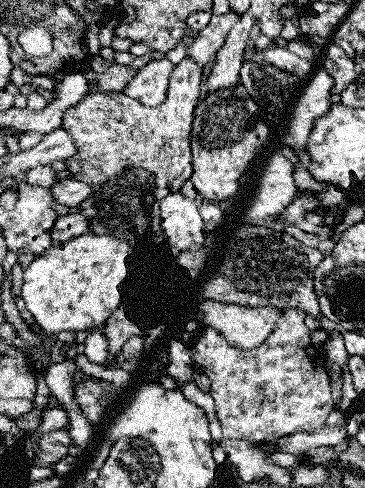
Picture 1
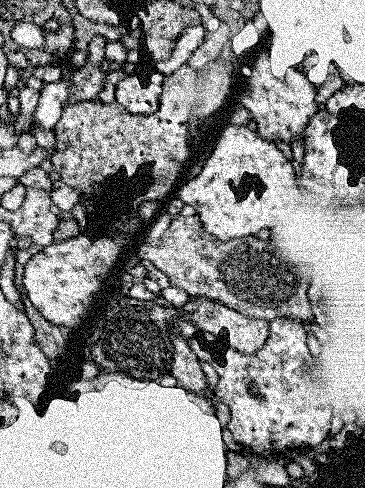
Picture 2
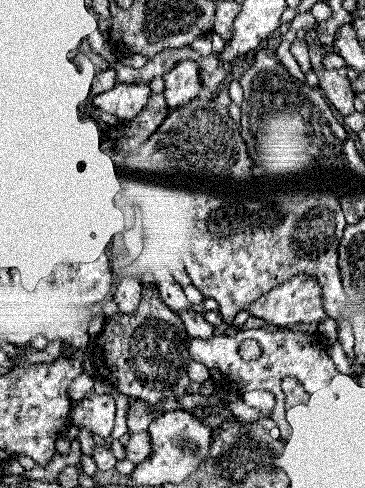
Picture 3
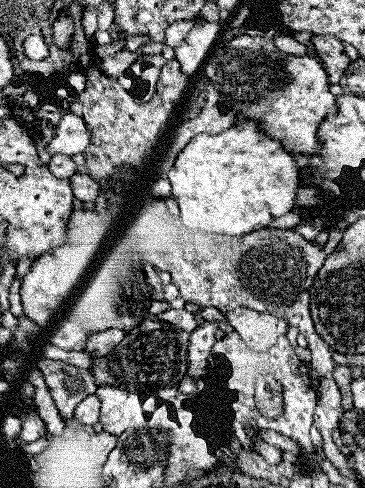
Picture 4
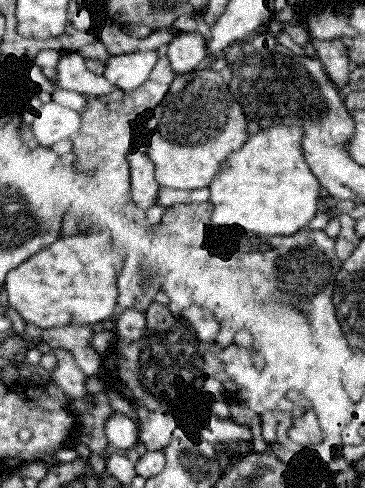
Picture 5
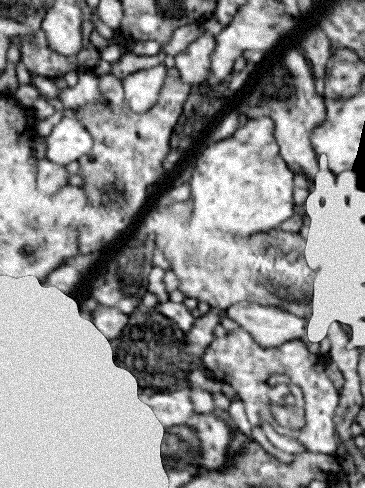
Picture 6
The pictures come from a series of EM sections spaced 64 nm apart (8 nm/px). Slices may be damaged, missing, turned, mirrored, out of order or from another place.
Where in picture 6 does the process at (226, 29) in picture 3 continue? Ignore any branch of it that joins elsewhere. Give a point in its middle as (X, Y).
(226, 7)

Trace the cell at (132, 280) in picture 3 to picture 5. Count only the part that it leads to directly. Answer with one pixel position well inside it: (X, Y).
(132, 325)

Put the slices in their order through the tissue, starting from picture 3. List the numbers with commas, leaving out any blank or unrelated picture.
3, 5, 6, 4, 1, 2

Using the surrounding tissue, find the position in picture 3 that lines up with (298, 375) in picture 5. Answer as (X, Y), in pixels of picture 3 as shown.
(286, 355)

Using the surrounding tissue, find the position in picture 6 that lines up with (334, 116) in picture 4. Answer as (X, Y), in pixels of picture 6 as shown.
(318, 119)

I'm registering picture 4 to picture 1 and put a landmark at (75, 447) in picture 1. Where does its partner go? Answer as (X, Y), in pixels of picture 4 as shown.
(46, 423)

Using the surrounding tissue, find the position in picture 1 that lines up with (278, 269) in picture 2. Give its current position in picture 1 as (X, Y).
(276, 260)

